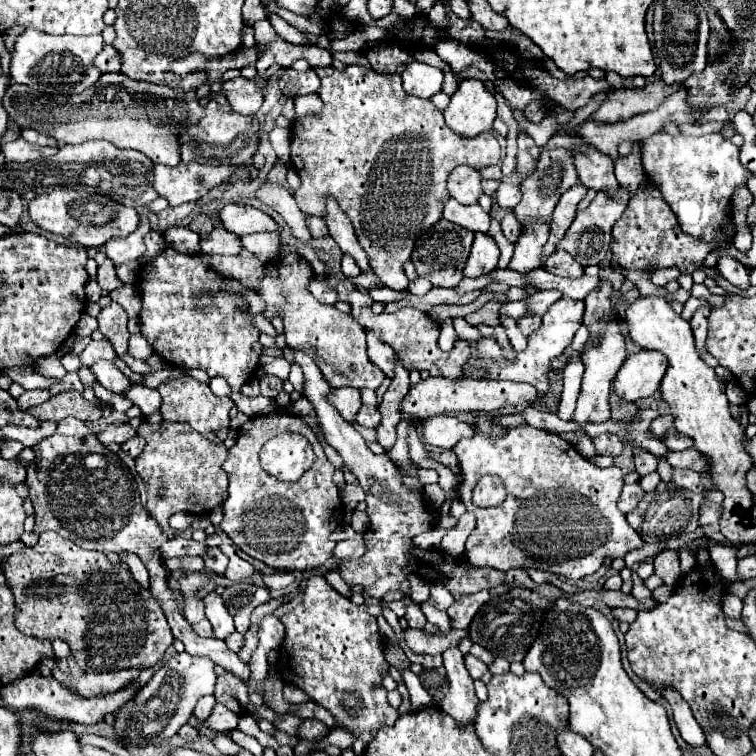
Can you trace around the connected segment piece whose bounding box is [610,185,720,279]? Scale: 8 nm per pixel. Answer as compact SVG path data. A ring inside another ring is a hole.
M648 185L646 189L640 187L630 197L624 215L612 227L612 243L610 243L612 259L624 269L654 271L654 269L678 267L680 273L692 273L696 269L702 269L708 277L716 279L720 275L719 271L716 268L704 267L704 259L714 247L716 243L704 243L702 239L682 233L674 211L662 199L660 189L656 185Z

